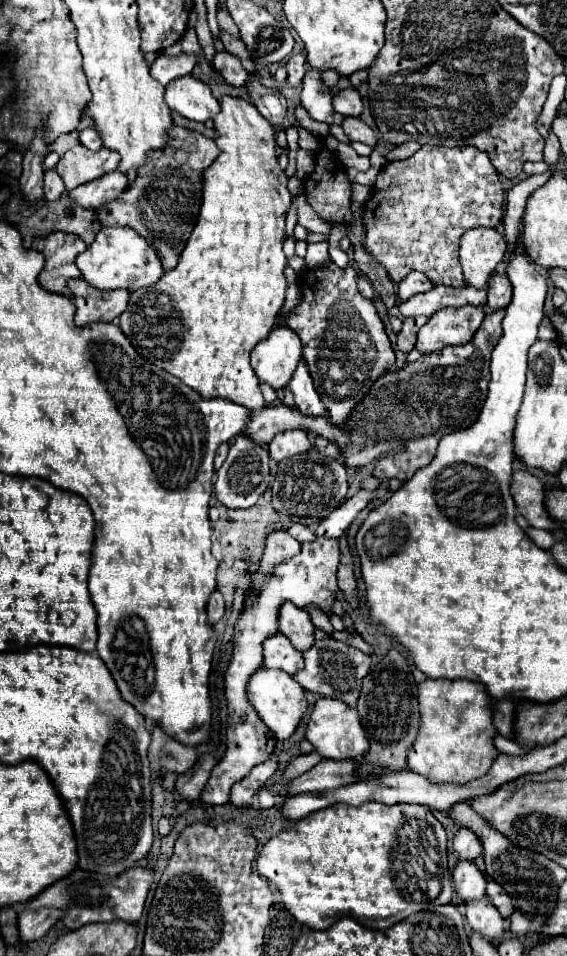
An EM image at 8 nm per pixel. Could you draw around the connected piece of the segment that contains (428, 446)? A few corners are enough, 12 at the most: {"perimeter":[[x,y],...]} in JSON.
{"perimeter":[[504,309],[470,343],[384,373],[346,431],[274,405],[244,433],[334,441],[352,469],[408,481],[438,441],[476,423]]}

